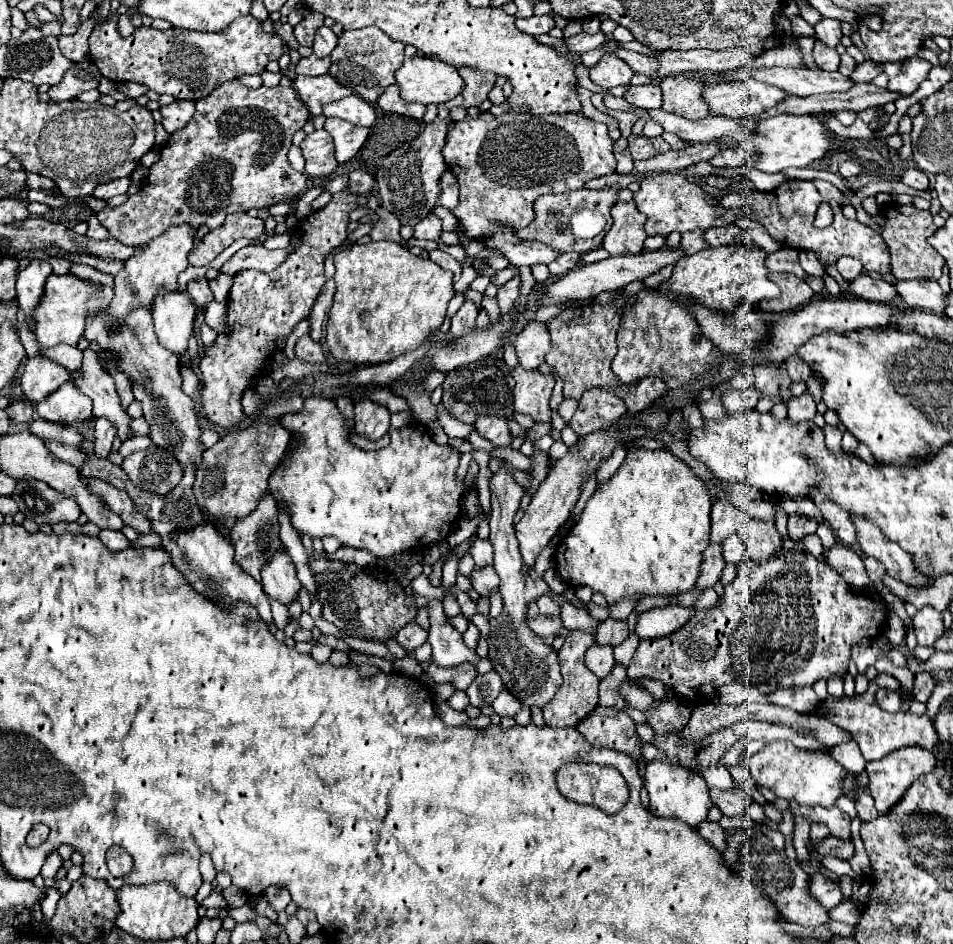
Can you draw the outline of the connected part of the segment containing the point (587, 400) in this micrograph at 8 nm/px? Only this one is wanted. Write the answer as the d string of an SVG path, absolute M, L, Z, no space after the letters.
M592 388L580 398L570 428L582 438L596 430L612 426L626 412L626 404L606 388Z

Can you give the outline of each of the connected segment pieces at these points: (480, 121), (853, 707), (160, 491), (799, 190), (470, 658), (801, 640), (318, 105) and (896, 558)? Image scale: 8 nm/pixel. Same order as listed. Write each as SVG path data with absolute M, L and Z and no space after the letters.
M480 112L478 118L466 116L446 136L442 156L448 168L456 174L460 184L460 202L454 208L454 216L470 238L484 238L496 230L496 222L510 224L516 230L532 222L532 204L542 194L562 194L584 188L586 180L612 174L616 170L616 158L612 154L612 138L606 124L594 122L578 114L502 114L492 116Z
M880 674L880 680L874 680L874 688L868 688L864 692L864 696L854 696L854 698L828 698L826 702L822 702L822 706L828 710L826 718L830 722L834 722L836 726L848 730L852 734L852 738L858 742L862 756L870 762L870 760L880 760L882 756L886 756L892 750L904 748L904 746L922 746L926 750L932 750L936 746L936 730L934 724L928 716L916 716L910 712L884 712L882 708L878 708L876 700L872 700L872 696L876 696L876 688L884 688L888 684L894 684L888 676Z
M154 444L142 452L130 454L122 468L132 484L158 496L166 496L182 480L180 462Z
M788 180L772 192L756 192L756 194L748 196L746 208L740 208L740 210L744 212L744 216L758 220L768 230L768 234L774 240L778 240L780 244L790 246L790 248L798 248L798 250L816 252L824 266L836 264L836 260L840 256L852 256L852 258L862 260L864 270L868 270L868 272L890 274L888 246L884 244L882 236L876 230L872 230L870 226L866 226L858 220L844 218L840 206L834 206L832 226L816 228L814 226L814 214L816 214L820 204L822 204L822 196L810 180Z
M432 600L428 602L430 612L430 630L428 630L428 642L432 646L432 660L440 666L458 666L462 662L476 662L480 660L476 652L464 646L460 632L448 622L442 602Z
M784 550L782 556L772 554L768 562L754 562L748 554L738 564L736 578L726 586L722 604L696 612L684 628L660 640L640 640L640 646L628 664L629 679L647 678L660 680L680 694L687 702L708 704L724 684L740 682L746 686L766 684L766 692L778 686L812 686L818 680L832 676L844 678L848 674L850 650L864 638L876 638L888 620L888 602L856 594L842 576L830 568L822 558Z
M330 74L316 76L316 78L296 76L294 88L298 90L300 100L308 106L308 110L310 110L312 116L322 114L322 106L324 104L334 102L334 100L340 100L340 98L352 94L350 88L342 86L340 82L336 82Z
M850 514L850 518L856 524L856 540L866 556L880 560L892 578L898 578L912 588L930 586L928 578L924 578L920 572L914 570L912 556L908 552L904 552L896 542L890 542L876 524L872 524L864 516L856 516L856 514Z

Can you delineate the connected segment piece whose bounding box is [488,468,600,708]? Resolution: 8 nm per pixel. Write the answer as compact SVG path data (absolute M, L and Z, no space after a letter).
M500 468L490 478L490 492L492 492L492 512L490 512L490 542L494 546L494 570L500 576L500 594L504 598L504 610L498 618L490 618L490 636L488 636L488 658L494 664L494 672L500 674L504 688L518 698L524 706L544 706L548 704L556 690L562 686L560 676L560 664L558 654L552 646L546 646L538 634L534 634L524 618L528 604L536 600L542 594L548 594L562 606L562 626L568 630L582 628L592 632L592 628L598 628L598 620L594 620L587 610L577 608L565 601L561 595L552 594L548 584L536 576L536 572L524 572L522 570L522 556L518 552L518 540L514 534L512 518L518 512L520 500L522 500L522 486L514 480L512 472L508 468Z

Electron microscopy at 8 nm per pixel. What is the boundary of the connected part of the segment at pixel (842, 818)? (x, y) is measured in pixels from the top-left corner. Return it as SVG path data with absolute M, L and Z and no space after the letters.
M790 806L792 814L804 814L806 818L810 818L812 822L822 822L826 824L834 836L838 836L840 840L850 840L850 816L846 812L842 812L840 808L798 808L798 806Z

